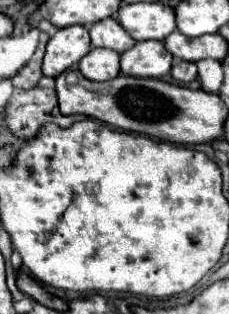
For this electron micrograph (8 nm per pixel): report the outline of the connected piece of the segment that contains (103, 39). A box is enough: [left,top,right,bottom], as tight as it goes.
[90,19,136,53]

